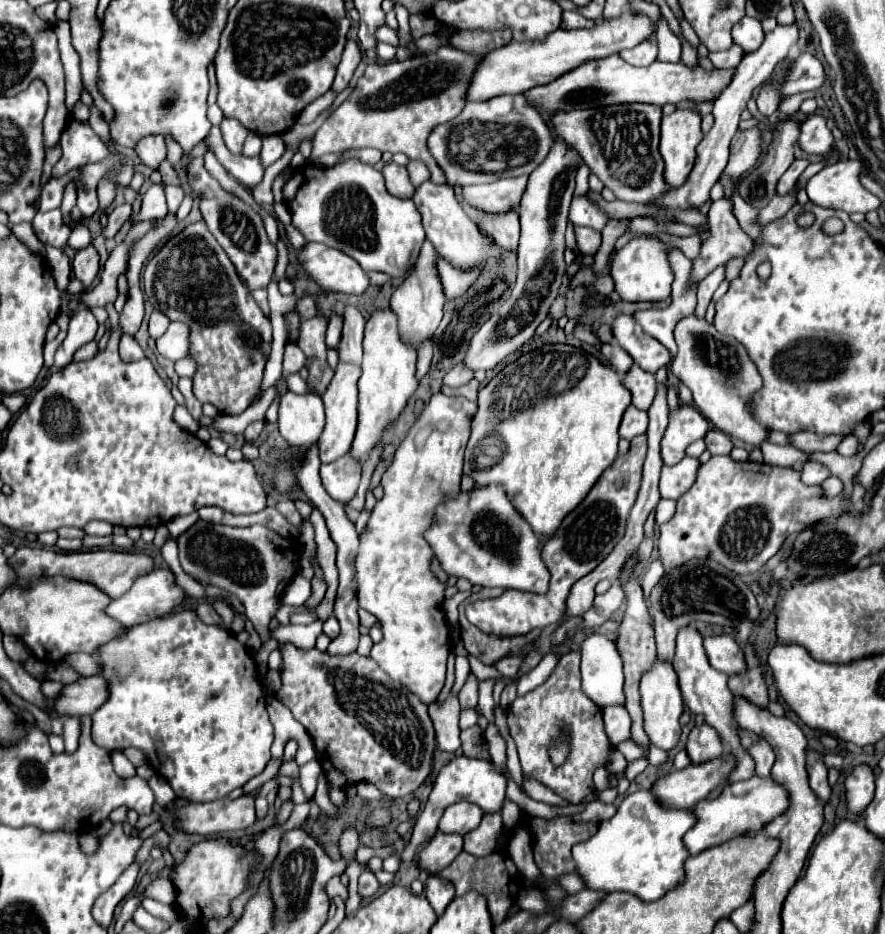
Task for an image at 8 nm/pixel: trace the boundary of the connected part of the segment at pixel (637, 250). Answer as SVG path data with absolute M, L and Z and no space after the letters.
M634 238L624 248L612 254L610 276L614 278L616 292L626 302L660 302L670 296L674 274L666 260L666 244L654 238Z

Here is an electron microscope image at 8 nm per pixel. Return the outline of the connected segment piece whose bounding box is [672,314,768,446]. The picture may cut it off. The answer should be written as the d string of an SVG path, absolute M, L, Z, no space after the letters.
M690 314L676 324L674 336L678 354L672 360L672 372L692 390L694 406L712 420L718 430L746 444L760 446L768 436L768 428L752 418L750 398L762 386L762 378L744 346L734 338L716 332L712 324L704 318L696 318L696 314Z

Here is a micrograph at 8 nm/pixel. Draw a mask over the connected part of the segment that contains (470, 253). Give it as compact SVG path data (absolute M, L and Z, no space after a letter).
M424 182L422 186L416 188L412 200L414 200L418 212L422 214L426 238L432 242L436 252L440 256L444 256L446 260L450 260L454 266L466 266L472 260L476 260L478 256L480 256L480 266L502 260L502 254L504 254L502 248L496 244L490 248L490 242L486 242L486 238L480 234L480 228L468 218L468 214L464 214L462 206L456 202L456 196L450 190L450 186L446 186L446 184L436 186L432 182Z

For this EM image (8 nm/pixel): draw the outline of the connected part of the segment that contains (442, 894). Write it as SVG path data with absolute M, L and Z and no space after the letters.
M434 874L428 876L426 892L424 892L424 894L426 894L426 898L428 898L428 902L432 904L432 908L434 908L436 914L444 914L448 902L452 902L452 898L456 896L452 882L444 882L444 880L440 880L440 878L434 876Z

